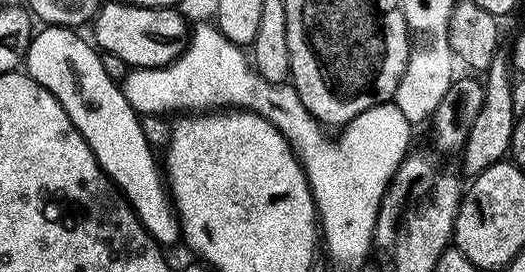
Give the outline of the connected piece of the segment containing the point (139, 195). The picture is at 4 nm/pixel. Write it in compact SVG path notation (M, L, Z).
M44 26L32 34L25 52L25 71L31 78L35 79L65 109L69 121L85 137L89 149L97 157L101 169L110 177L111 182L119 188L120 193L126 199L127 204L135 210L135 216L145 225L145 229L161 245L167 243L179 243L181 239L181 228L179 226L179 216L175 213L175 208L171 202L171 192L165 182L164 172L161 170L161 163L155 160L155 155L151 152L151 143L147 140L147 135L143 132L140 116L131 108L129 101L123 95L122 86L116 80L105 73L105 65L101 65L99 60L100 52L96 50L90 42L87 43L79 36L78 30L69 27Z

